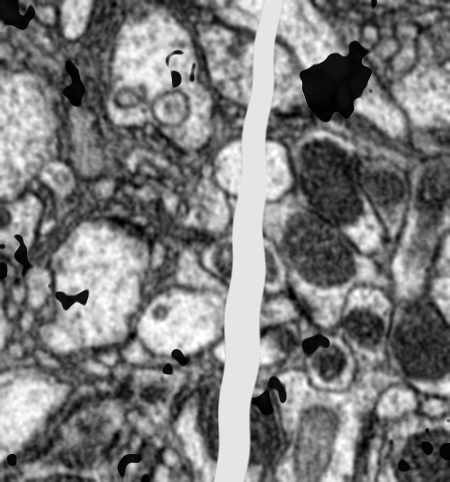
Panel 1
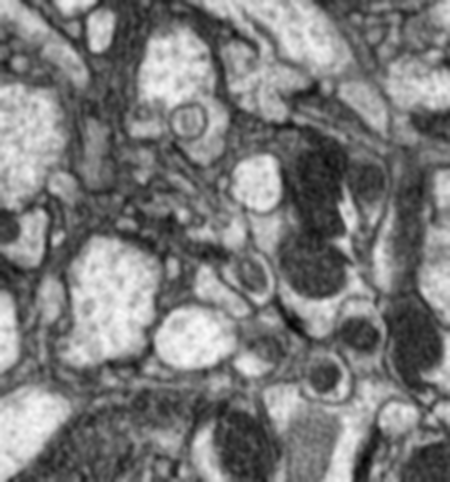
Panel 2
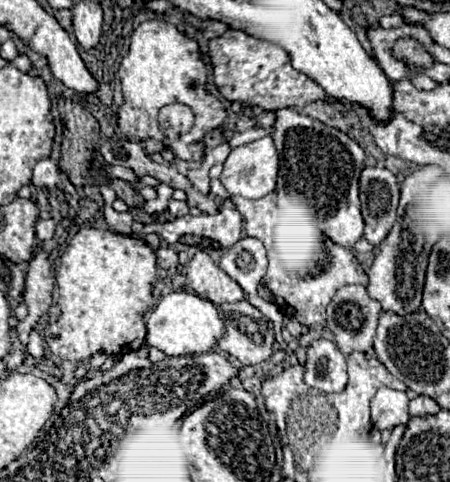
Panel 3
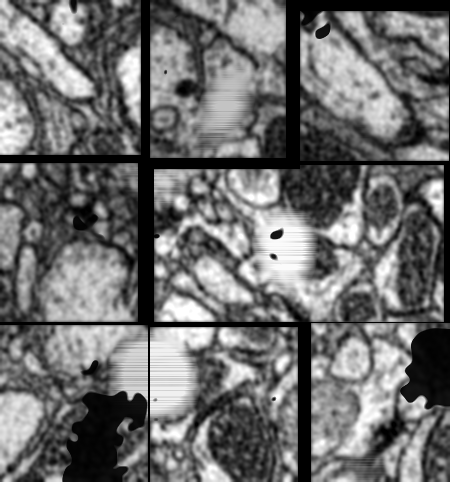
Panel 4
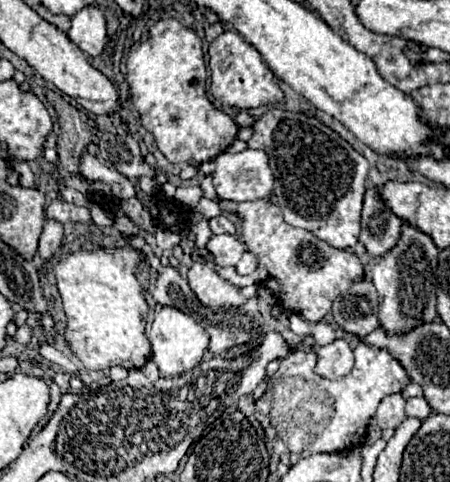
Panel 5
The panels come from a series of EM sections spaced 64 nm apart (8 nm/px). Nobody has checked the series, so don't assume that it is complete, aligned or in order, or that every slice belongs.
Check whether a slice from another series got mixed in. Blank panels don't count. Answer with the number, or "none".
none

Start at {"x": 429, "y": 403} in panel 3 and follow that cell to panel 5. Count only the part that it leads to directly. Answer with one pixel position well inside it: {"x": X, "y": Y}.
{"x": 417, "y": 408}

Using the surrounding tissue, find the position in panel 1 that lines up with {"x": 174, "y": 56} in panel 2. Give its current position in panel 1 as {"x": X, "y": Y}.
{"x": 150, "y": 43}

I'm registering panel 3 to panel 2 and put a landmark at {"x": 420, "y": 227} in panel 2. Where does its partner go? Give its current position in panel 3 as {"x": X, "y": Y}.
{"x": 426, "y": 238}

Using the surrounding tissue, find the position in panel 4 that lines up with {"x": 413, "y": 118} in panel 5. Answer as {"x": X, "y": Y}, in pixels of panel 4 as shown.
{"x": 426, "y": 126}

